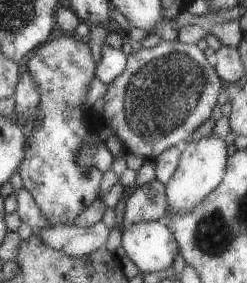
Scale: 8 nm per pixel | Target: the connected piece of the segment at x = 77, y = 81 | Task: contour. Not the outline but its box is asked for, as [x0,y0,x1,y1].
[19,33,104,225]

